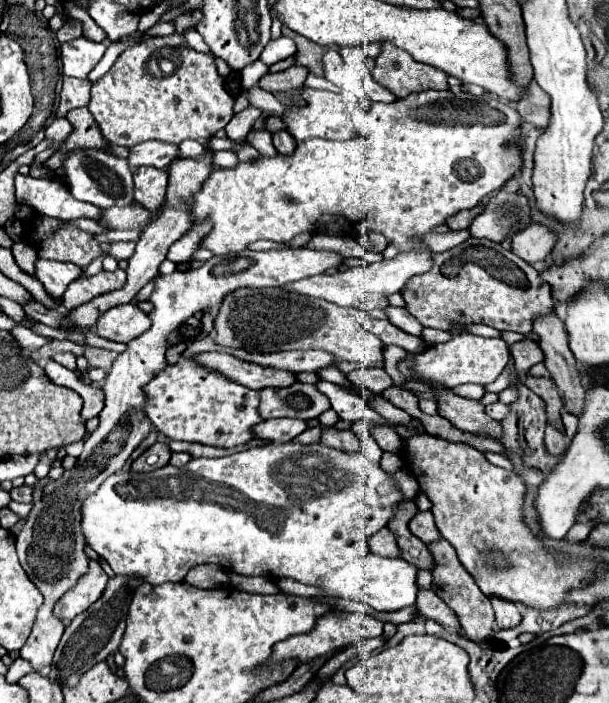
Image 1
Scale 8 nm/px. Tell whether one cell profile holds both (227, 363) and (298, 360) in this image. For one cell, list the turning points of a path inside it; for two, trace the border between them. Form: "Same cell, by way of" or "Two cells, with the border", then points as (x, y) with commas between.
Two cells, with the border (230, 350), (230, 353), (246, 361), (266, 367), (273, 367), (274, 369), (291, 371), (296, 374)

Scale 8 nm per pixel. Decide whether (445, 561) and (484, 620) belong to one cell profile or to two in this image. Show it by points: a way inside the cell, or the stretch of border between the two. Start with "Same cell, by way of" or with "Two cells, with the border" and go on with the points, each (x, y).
Same cell, by way of (473, 590)

